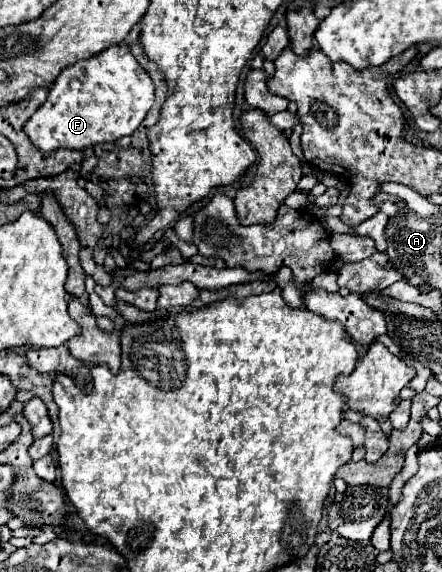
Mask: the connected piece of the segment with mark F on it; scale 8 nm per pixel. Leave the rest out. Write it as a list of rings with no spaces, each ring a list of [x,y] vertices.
[[[110,46],[108,50],[88,60],[80,60],[74,66],[68,66],[56,78],[56,84],[50,86],[46,102],[24,124],[24,132],[30,138],[30,142],[42,152],[56,152],[62,148],[84,150],[100,142],[116,142],[122,136],[130,136],[142,124],[152,104],[154,104],[154,82],[150,80],[150,76],[144,72],[144,68],[136,62],[136,58],[130,52],[122,54],[120,46]]]

